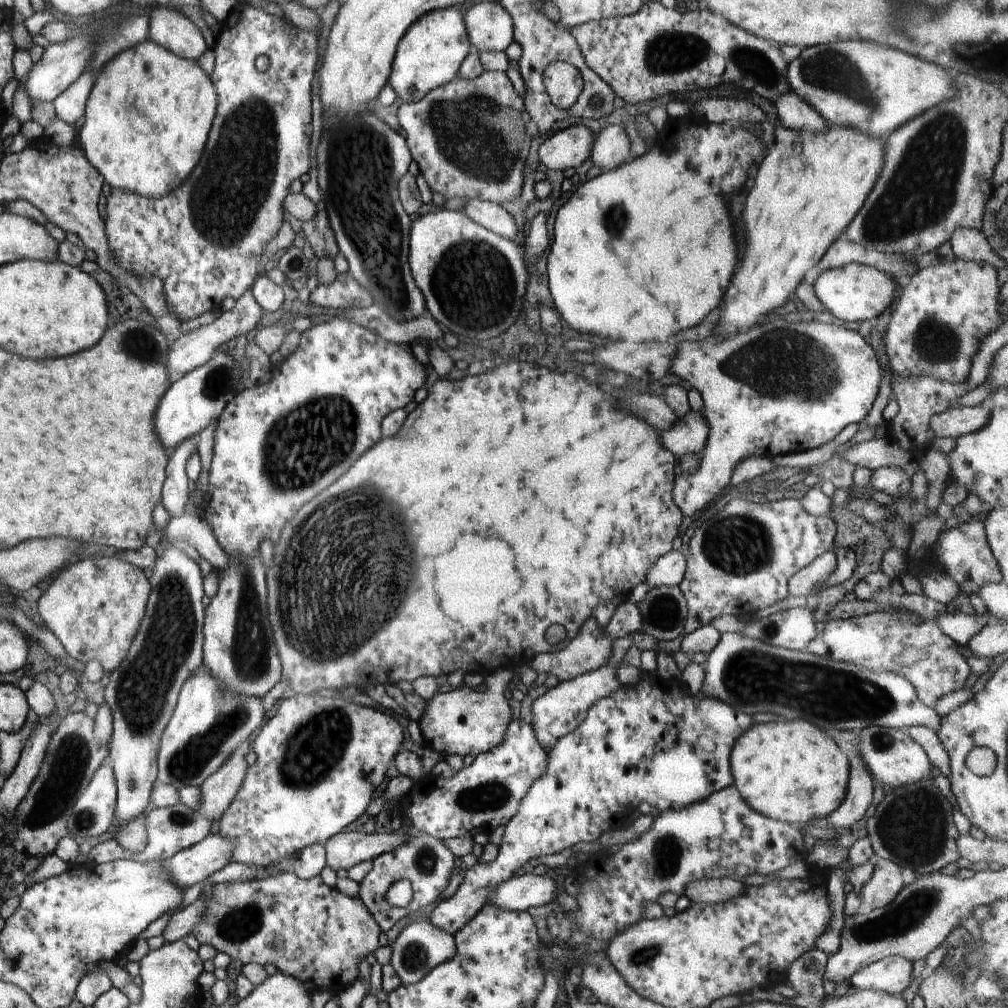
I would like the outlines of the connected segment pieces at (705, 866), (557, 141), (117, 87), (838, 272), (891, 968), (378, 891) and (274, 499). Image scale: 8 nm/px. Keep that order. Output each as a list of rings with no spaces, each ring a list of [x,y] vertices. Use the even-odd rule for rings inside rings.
[[[731,785],[714,792],[696,805],[662,812],[646,834],[636,835],[631,842],[622,844],[618,852],[611,852],[611,848],[606,848],[588,854],[586,860],[575,867],[577,880],[580,881],[580,892],[576,896],[578,910],[573,915],[576,926],[595,940],[611,940],[643,919],[644,906],[647,903],[657,903],[665,892],[682,897],[692,882],[703,879],[729,877],[744,882],[753,874],[774,878],[790,864],[805,861],[809,852],[805,840],[796,826],[767,818],[750,809],[738,790]]]
[[[582,125],[558,130],[542,142],[538,150],[539,163],[550,172],[588,166],[594,138],[596,135]]]
[[[146,40],[134,48],[118,54],[112,61],[109,61],[101,70],[95,86],[92,88],[88,103],[85,109],[86,121],[80,128],[79,140],[84,148],[86,159],[100,172],[101,176],[112,187],[122,191],[132,191],[133,194],[145,198],[158,199],[170,195],[176,191],[186,178],[195,170],[196,164],[200,162],[202,150],[208,140],[208,132],[212,126],[212,120],[216,117],[218,109],[218,98],[213,88],[211,78],[200,68],[198,62],[194,63],[189,59],[179,58],[172,52],[165,50],[151,40]]]
[[[848,264],[824,270],[822,274],[815,276],[813,288],[817,300],[832,315],[841,320],[860,324],[866,320],[874,322],[890,306],[895,305],[902,284],[880,270],[860,264]]]
[[[887,957],[860,967],[851,976],[850,986],[900,996],[911,984],[912,967],[904,958]]]
[[[409,833],[407,837],[409,840],[402,847],[374,858],[372,871],[368,872],[359,884],[358,897],[378,924],[380,932],[387,932],[408,914],[420,911],[420,908],[424,909],[438,901],[457,870],[452,852],[443,846],[441,840],[433,838],[431,835],[416,838],[410,836]],[[401,879],[410,882],[413,898],[410,900],[409,906],[392,907],[386,901],[385,895],[389,887]]]
[[[344,315],[340,318],[332,318],[324,324],[312,326],[310,330],[302,332],[300,344],[296,352],[291,354],[280,366],[272,364],[272,378],[267,384],[246,384],[240,392],[227,403],[225,410],[217,420],[215,431],[215,444],[212,454],[210,476],[208,478],[208,492],[210,502],[208,508],[201,509],[200,515],[204,518],[214,532],[219,546],[230,557],[239,557],[244,553],[254,554],[259,550],[262,538],[270,538],[272,542],[278,540],[278,534],[286,520],[290,520],[302,504],[306,504],[310,498],[314,498],[318,492],[328,488],[338,476],[342,476],[362,454],[365,454],[372,446],[381,440],[381,423],[390,412],[404,409],[407,404],[415,400],[416,392],[432,380],[432,375],[427,371],[427,366],[420,363],[412,352],[412,345],[386,341],[368,328],[349,320]]]

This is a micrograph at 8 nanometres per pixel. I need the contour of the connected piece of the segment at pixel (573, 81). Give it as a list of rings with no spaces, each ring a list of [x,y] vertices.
[[[552,62],[543,75],[552,103],[560,109],[571,108],[583,90],[583,78],[577,67],[566,62]]]

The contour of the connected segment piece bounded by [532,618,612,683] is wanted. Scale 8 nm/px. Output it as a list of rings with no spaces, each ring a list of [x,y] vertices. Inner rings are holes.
[[[590,618],[567,648],[554,653],[539,653],[532,665],[538,671],[555,674],[560,683],[570,681],[606,666],[611,644],[611,638],[608,639]]]

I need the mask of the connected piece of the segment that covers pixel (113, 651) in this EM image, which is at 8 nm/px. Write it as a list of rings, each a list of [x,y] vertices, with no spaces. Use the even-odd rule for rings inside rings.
[[[102,556],[91,559],[86,557],[85,559],[82,558],[80,561],[76,562],[76,564],[72,564],[70,568],[66,568],[62,574],[56,574],[54,582],[50,584],[50,588],[44,592],[38,602],[38,612],[46,624],[46,627],[59,639],[59,642],[63,645],[65,652],[75,659],[75,661],[81,661],[82,664],[84,664],[84,662],[87,664],[92,660],[100,661],[104,671],[106,673],[110,673],[118,667],[118,664],[122,663],[122,660],[124,660],[130,646],[132,645],[134,636],[136,636],[138,630],[140,629],[141,621],[146,611],[147,601],[150,597],[150,588],[148,573],[142,570],[140,567],[133,566],[132,563],[125,562],[116,556],[109,556],[106,558]]]

